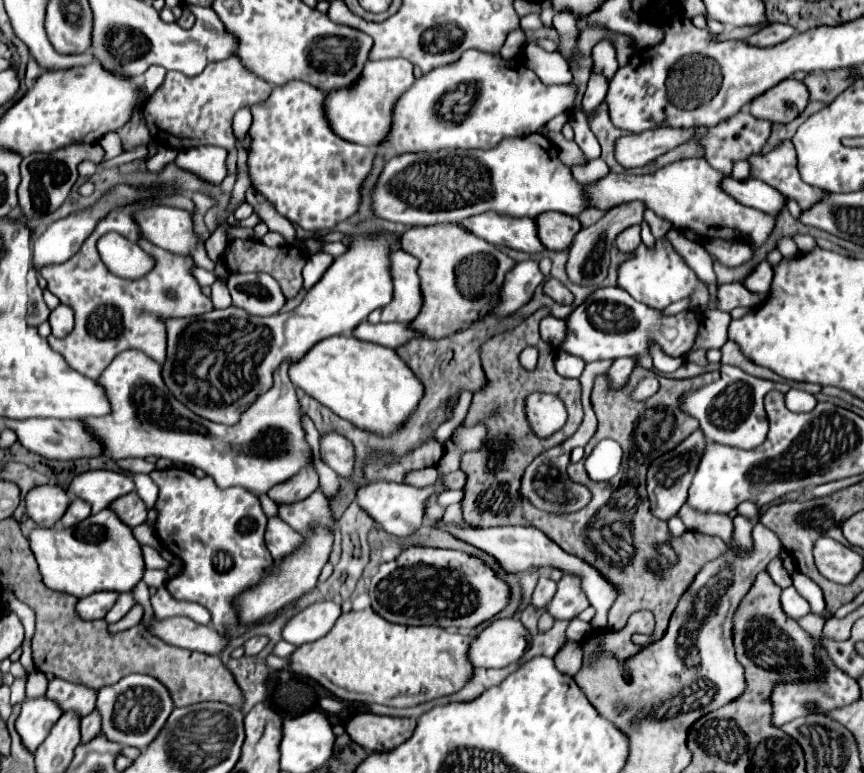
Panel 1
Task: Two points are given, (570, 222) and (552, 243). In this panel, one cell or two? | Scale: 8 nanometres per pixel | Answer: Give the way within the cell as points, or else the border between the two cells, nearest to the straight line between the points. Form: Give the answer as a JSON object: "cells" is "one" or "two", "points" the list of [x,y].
{"cells":"one","points":[[563,227]]}

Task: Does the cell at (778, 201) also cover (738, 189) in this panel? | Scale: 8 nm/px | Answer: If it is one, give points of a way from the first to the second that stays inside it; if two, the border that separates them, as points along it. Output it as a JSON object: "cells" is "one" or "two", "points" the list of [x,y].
{"cells":"one","points":[[758,193]]}

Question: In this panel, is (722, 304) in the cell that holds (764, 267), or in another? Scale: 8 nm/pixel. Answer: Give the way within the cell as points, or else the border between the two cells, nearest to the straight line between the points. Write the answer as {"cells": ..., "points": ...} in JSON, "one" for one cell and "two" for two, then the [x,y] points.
{"cells":"two","points":[[739,282],[742,286],[744,286],[744,288],[746,288],[746,290],[752,292],[752,294],[764,295],[765,293],[767,293]]}

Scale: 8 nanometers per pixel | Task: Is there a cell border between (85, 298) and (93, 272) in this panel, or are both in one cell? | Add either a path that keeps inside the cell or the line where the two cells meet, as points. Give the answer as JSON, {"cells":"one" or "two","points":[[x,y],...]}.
{"cells":"one","points":[[92,286]]}

